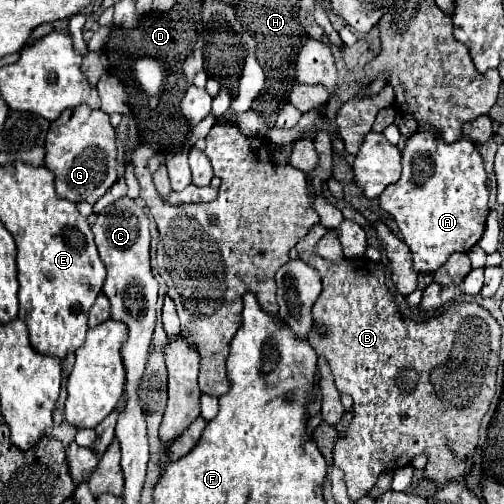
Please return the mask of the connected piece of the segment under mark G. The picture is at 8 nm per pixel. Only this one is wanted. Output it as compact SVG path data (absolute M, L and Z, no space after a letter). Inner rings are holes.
M84 103L78 105L78 109L62 113L48 129L44 165L56 175L58 197L94 205L118 179L118 147L108 115L102 109L92 109Z

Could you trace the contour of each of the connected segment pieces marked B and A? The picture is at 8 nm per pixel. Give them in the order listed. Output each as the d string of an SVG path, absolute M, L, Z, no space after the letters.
M316 225L314 229L310 229L310 233L296 245L298 253L300 253L300 259L306 261L308 265L312 265L320 277L322 277L322 283L324 283L324 289L314 305L314 319L322 321L326 327L328 327L328 333L326 335L320 335L316 329L314 333L310 333L310 345L316 349L318 355L324 355L330 363L330 369L334 373L334 383L336 383L336 389L340 393L348 393L352 395L354 399L354 417L350 421L350 425L346 427L346 433L342 437L336 437L334 441L334 465L340 467L346 475L346 485L348 485L348 497L352 501L358 501L362 499L364 495L368 495L368 491L374 487L376 479L380 473L390 473L390 471L396 471L400 467L406 467L410 465L410 461L426 451L428 453L428 463L424 467L424 481L426 483L434 483L436 487L442 487L446 485L448 481L456 481L456 479L462 479L470 469L472 469L472 455L474 455L474 449L476 449L476 443L478 443L478 427L480 427L480 419L484 417L484 413L488 411L488 405L494 397L494 387L496 387L496 369L498 369L498 353L500 353L500 325L498 321L484 309L480 307L478 303L466 303L466 301L460 301L460 303L452 303L448 311L440 313L438 317L432 317L432 319L426 319L426 321L412 321L412 319L402 319L400 311L398 311L398 305L394 301L394 295L386 289L386 269L382 263L374 263L366 257L354 257L354 259L344 259L340 265L338 263L332 263L332 261L326 261L322 259L318 253L316 253L316 243L320 241L322 237L322 225Z
M424 123L408 137L402 151L402 177L384 189L380 195L380 207L396 219L402 239L414 255L414 269L418 273L432 273L444 265L444 261L454 251L468 253L478 243L490 213L488 195L490 191L486 187L486 171L478 145L474 145L468 135L460 135L460 139L454 143L444 143L436 129Z

